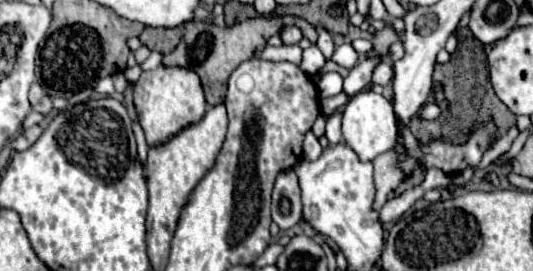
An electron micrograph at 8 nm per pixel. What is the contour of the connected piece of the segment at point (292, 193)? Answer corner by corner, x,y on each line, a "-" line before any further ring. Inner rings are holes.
284,170
278,174
272,190
272,220
280,230
292,228
302,220
302,200
300,186
294,170

